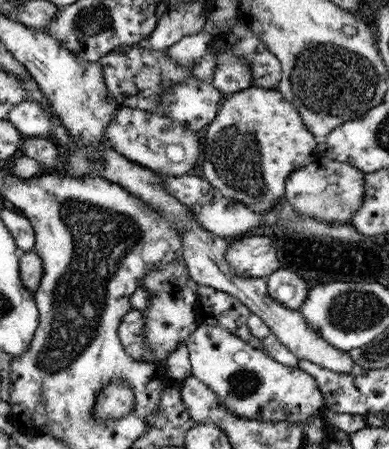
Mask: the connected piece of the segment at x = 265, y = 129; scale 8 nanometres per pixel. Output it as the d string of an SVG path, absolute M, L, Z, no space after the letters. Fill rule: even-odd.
M246 87L233 92L221 101L216 116L208 123L200 144L202 154L202 178L207 180L217 194L245 204L254 214L272 212L277 200L285 194L286 177L293 170L306 166L312 161L315 138L304 126L299 112L276 89Z

